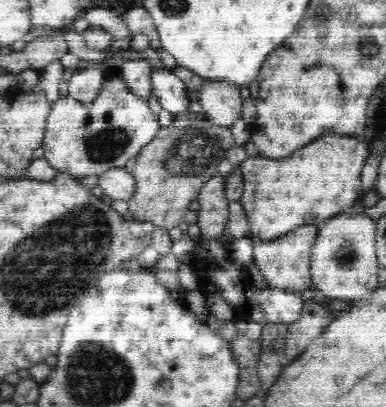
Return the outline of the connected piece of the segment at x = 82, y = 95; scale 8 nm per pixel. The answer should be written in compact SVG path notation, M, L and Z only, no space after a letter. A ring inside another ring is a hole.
M96 62L82 70L75 69L68 81L69 97L83 103L91 103L101 90L103 80L107 79L111 72L109 67Z

